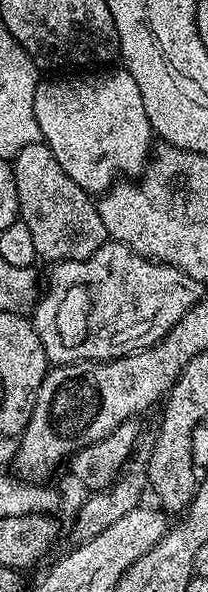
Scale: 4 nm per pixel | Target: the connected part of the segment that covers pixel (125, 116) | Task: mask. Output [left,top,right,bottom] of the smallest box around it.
[34,65,154,193]

